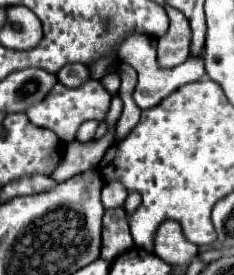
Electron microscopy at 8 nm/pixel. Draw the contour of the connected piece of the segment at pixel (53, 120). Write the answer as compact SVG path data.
M88 80L86 84L82 84L78 88L64 88L62 84L56 84L50 90L50 94L46 96L46 100L36 104L34 108L28 108L26 114L36 126L56 132L62 142L70 142L76 138L76 132L82 122L86 122L86 120L102 122L106 118L106 112L110 110L110 98L112 96L104 90L104 86L98 80Z

